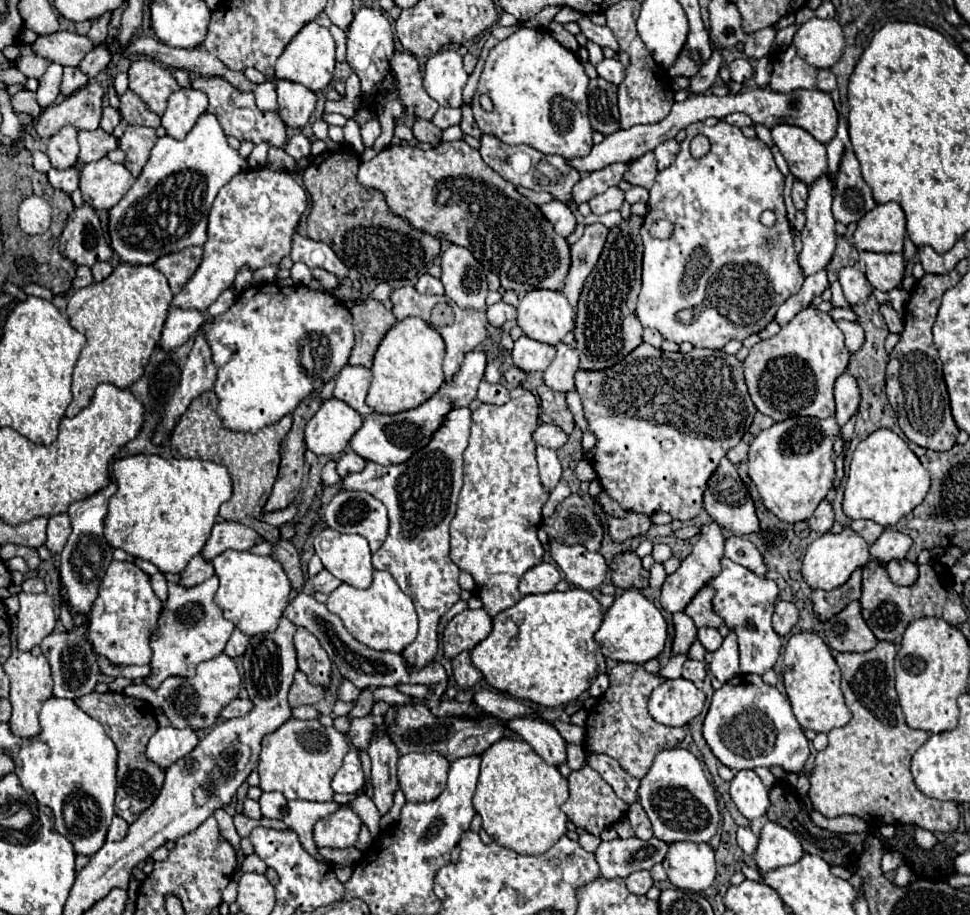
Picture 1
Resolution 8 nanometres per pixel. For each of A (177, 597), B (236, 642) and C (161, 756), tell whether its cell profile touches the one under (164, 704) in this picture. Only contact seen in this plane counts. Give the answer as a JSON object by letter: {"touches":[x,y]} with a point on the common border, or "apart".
{"A":{"touches":[195,669]},"B":{"touches":[229,656]},"C":{"touches":[184,728]}}

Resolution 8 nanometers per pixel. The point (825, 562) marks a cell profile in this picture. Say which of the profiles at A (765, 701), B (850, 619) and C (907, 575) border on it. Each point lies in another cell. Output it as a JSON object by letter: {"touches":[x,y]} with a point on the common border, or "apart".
{"A":"apart","B":"apart","C":"apart"}

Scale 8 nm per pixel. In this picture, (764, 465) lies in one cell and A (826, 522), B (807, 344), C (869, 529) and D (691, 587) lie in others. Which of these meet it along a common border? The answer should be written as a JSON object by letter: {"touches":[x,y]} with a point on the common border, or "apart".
{"A":{"touches":[816,508]},"B":{"touches":[806,416]},"C":"apart","D":"apart"}

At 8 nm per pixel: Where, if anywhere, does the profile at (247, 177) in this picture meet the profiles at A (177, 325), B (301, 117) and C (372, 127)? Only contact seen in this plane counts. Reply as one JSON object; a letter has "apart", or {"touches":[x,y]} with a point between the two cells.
{"A":{"touches":[187,308]},"B":"apart","C":"apart"}

